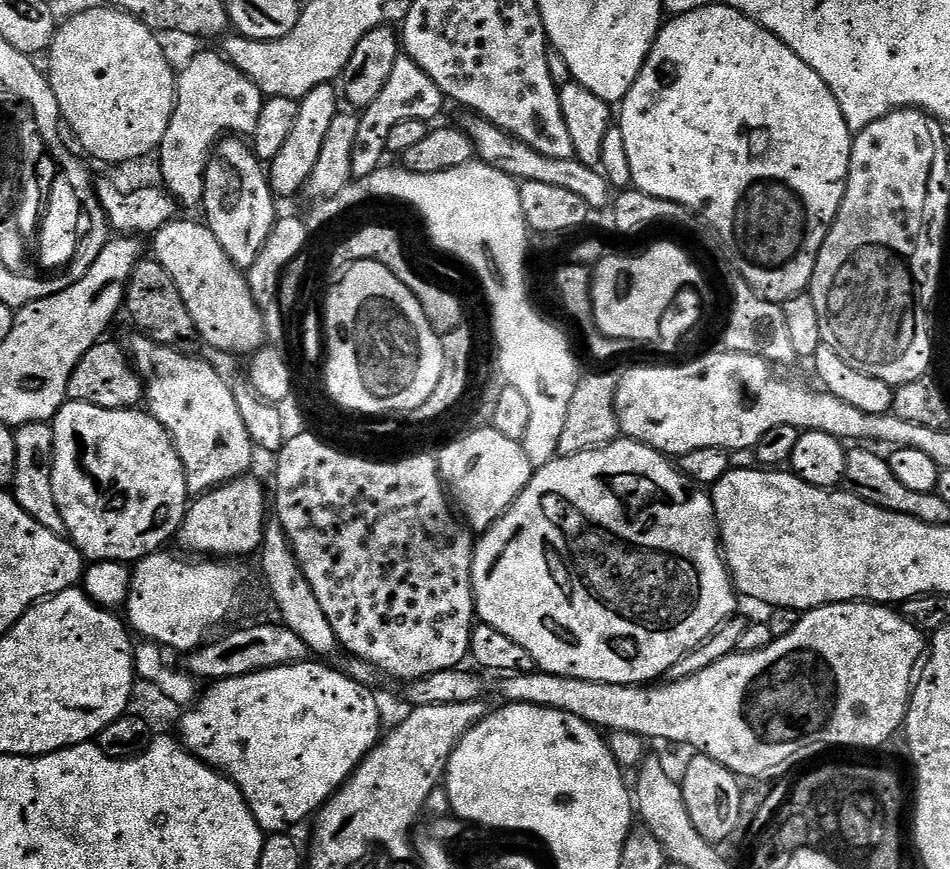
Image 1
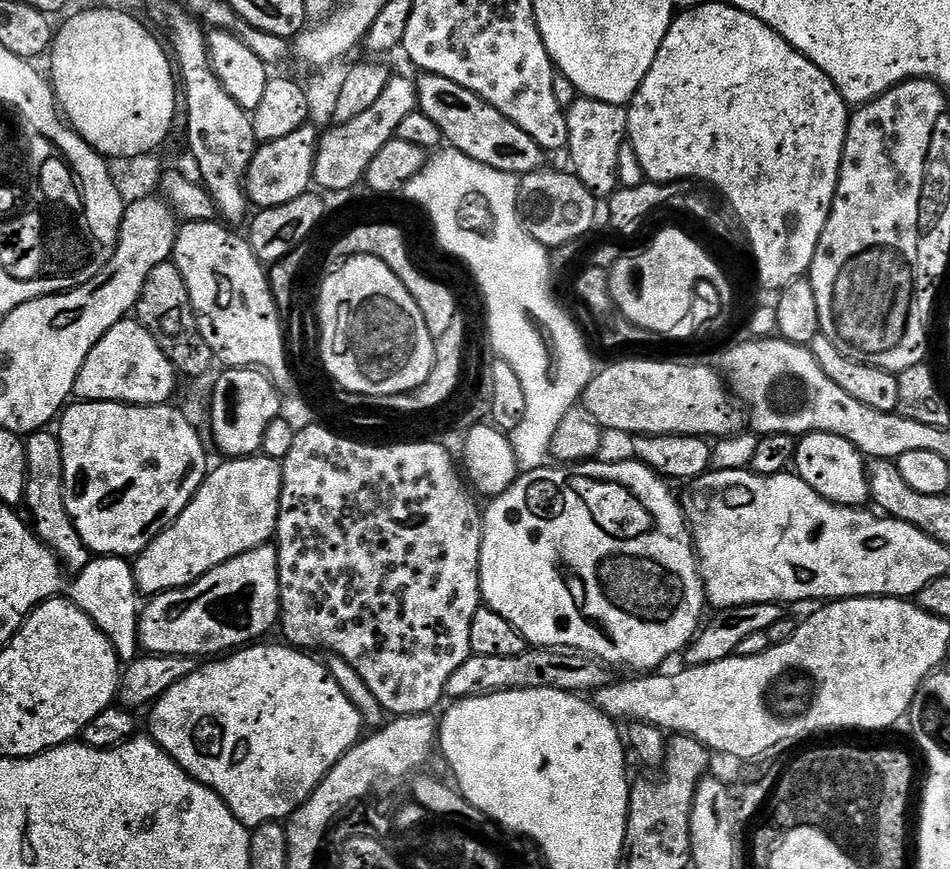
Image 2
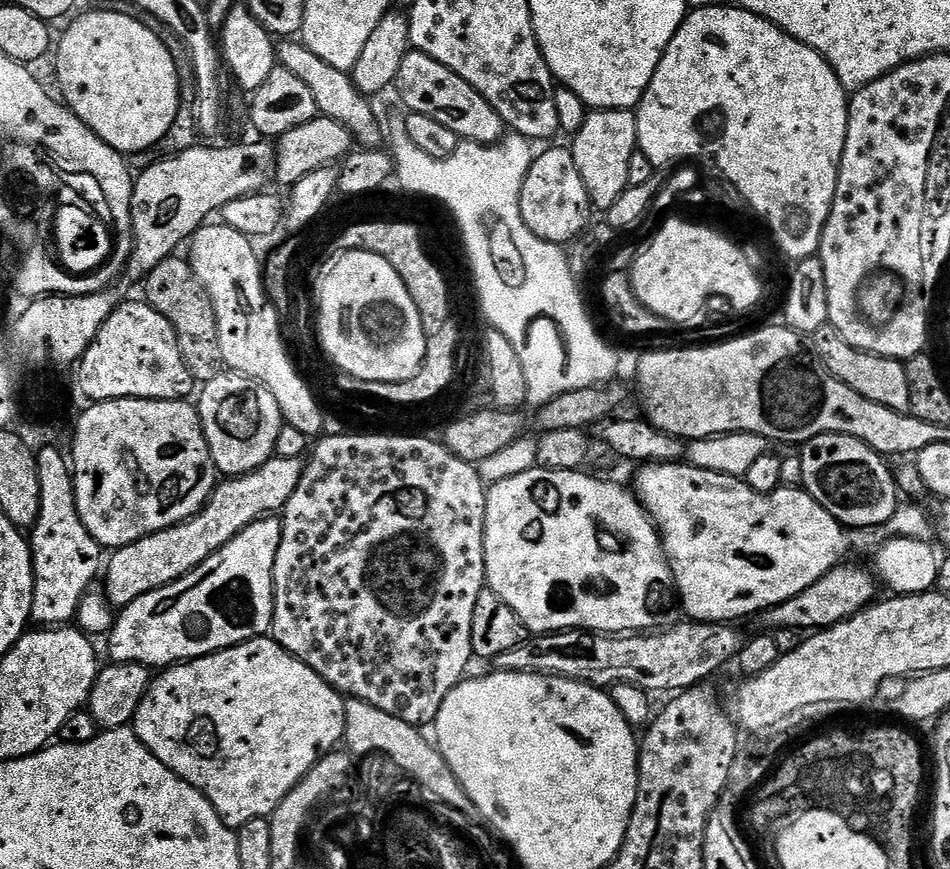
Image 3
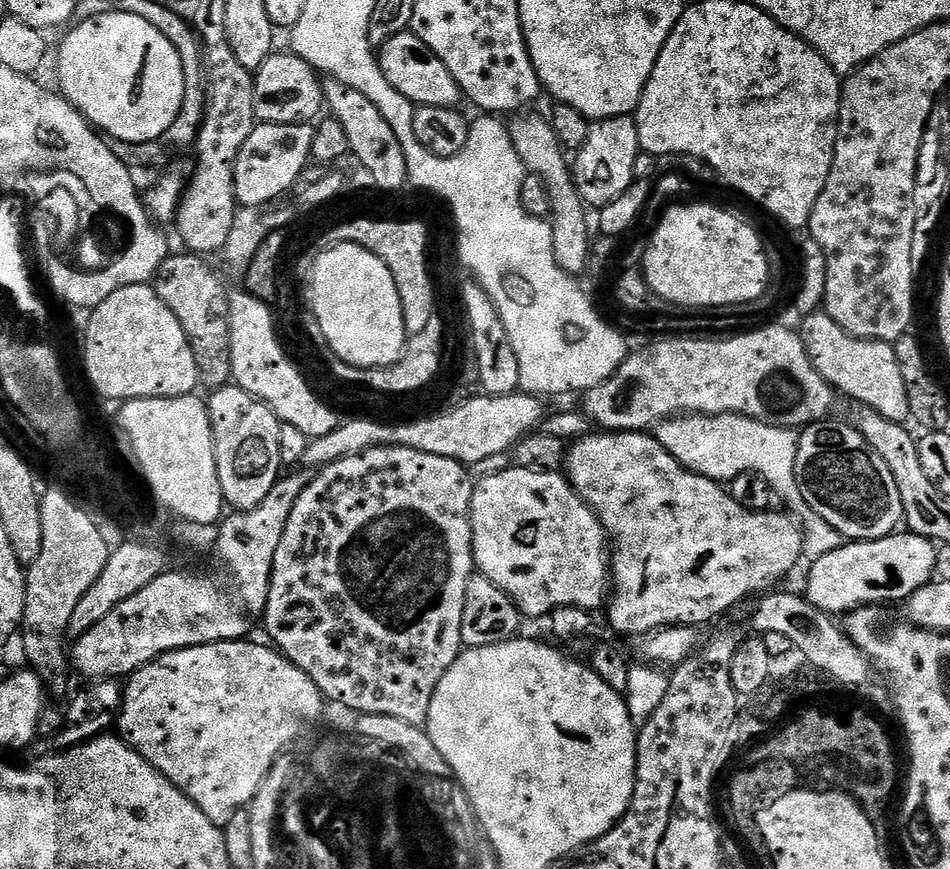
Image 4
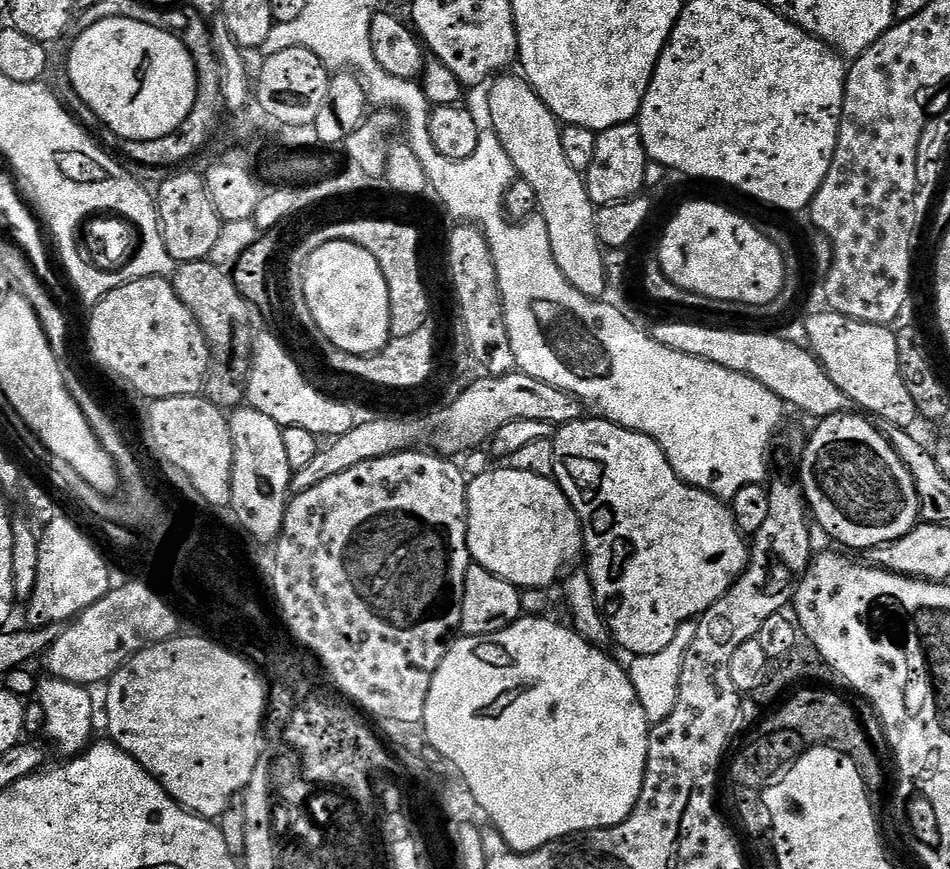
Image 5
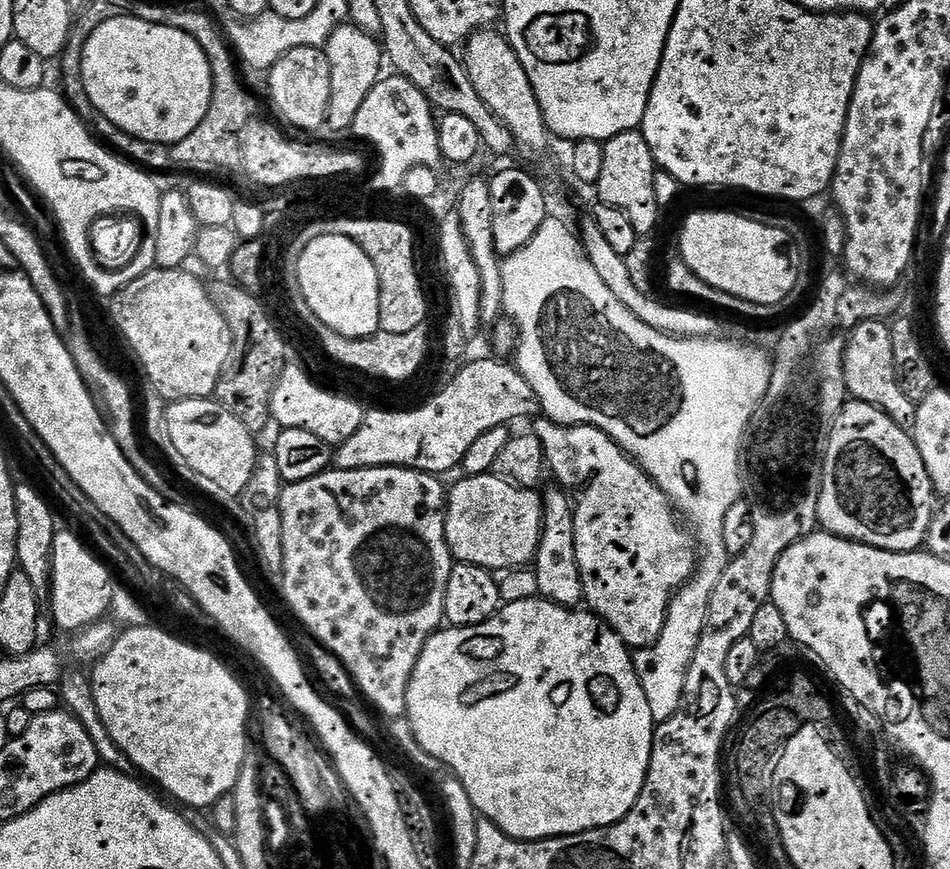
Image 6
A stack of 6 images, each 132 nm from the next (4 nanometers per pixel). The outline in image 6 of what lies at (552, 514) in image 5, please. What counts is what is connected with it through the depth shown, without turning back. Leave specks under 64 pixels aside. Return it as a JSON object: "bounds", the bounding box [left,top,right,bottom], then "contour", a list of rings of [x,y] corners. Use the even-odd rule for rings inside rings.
{"bounds":[444,476,544,570],"contour":[[[464,476],[446,492],[444,525],[446,542],[461,564],[473,564],[489,570],[508,570],[535,561],[540,545],[540,527],[544,506],[539,491],[518,488],[501,476]]]}

